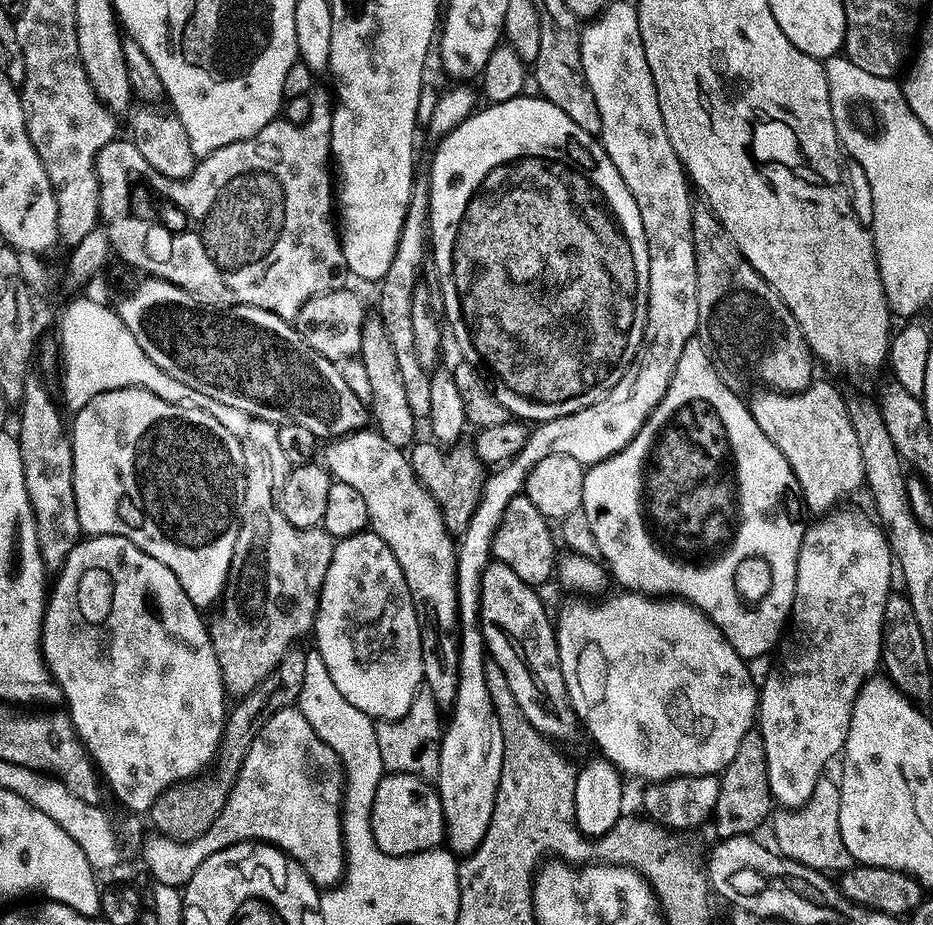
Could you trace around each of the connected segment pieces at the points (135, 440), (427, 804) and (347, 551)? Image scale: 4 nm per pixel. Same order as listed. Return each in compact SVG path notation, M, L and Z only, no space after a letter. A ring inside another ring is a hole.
M119 388L98 394L86 402L86 406L75 409L72 422L70 420L70 439L72 442L72 486L74 502L78 512L78 522L81 533L88 536L121 536L134 546L138 546L150 558L158 558L162 566L170 566L174 578L186 590L190 602L201 610L215 605L224 594L224 583L228 581L230 558L234 558L234 538L238 538L240 525L240 498L242 495L242 481L244 479L244 463L242 462L242 446L237 433L226 430L218 418L210 418L197 408L187 408L185 404L171 404L158 394L145 388Z
M411 772L386 774L372 795L372 837L378 847L391 856L423 854L445 839L440 793L429 781Z
M365 530L336 540L332 561L320 591L315 636L315 651L322 654L330 670L330 678L334 678L334 686L338 686L346 702L358 706L358 710L376 722L397 720L410 710L424 679L420 623L410 598L410 586L406 586L406 578L402 574L402 566L398 566L394 550L390 550L390 546L386 546L376 532Z

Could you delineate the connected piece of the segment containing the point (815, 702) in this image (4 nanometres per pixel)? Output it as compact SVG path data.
M840 506L835 510L821 515L819 517L820 520L817 524L809 523L807 525L804 537L802 538L802 546L798 550L798 570L796 571L796 597L794 598L794 602L792 603L792 614L790 617L790 632L792 628L792 637L787 640L786 643L779 649L780 652L780 661L777 662L776 665L773 666L772 669L768 672L768 677L765 678L764 684L762 680L762 687L758 692L758 730L762 734L762 742L764 743L764 749L766 750L766 766L768 767L768 781L770 782L770 790L772 791L773 801L777 805L780 804L784 808L788 808L787 810L795 810L804 805L807 800L814 794L814 786L816 783L820 781L821 776L825 775L828 763L831 762L832 759L839 757L841 755L842 749L844 747L844 743L846 742L846 734L850 730L850 722L852 721L852 707L854 706L854 702L858 698L858 694L862 690L862 686L867 682L867 680L881 667L882 661L880 658L880 643L882 642L882 622L884 621L884 607L886 606L886 602L888 601L890 593L893 591L894 585L892 585L892 568L894 572L894 557L892 554L892 548L888 544L888 538L885 532L885 529L881 527L879 523L871 515L868 516L864 512L859 512L856 508L844 508L848 506Z

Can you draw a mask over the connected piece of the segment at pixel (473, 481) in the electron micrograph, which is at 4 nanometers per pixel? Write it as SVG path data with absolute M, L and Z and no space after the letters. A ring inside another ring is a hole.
M426 438L421 444L413 443L410 448L412 470L418 482L432 495L449 532L456 538L463 536L466 526L470 524L486 479L486 465L478 458L475 447L464 443L457 442L445 450L440 444Z

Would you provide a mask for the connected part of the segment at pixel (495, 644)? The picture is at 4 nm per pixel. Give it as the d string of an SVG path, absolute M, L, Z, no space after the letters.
M490 562L480 575L480 629L484 635L484 646L491 663L497 664L514 694L520 712L543 736L553 742L572 740L578 732L578 721L572 703L568 700L566 682L562 678L558 646L556 645L556 630L553 617L548 617L544 604L533 585L522 582L510 566Z

